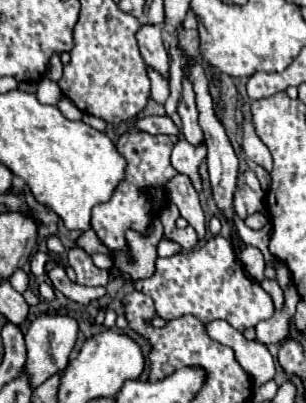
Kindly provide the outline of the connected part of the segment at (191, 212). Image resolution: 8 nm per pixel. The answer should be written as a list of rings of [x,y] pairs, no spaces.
[[[177,175],[167,183],[167,199],[179,207],[181,217],[187,219],[187,223],[197,231],[199,241],[203,241],[207,233],[205,215],[199,205],[199,195],[193,189],[191,179],[187,175]]]

